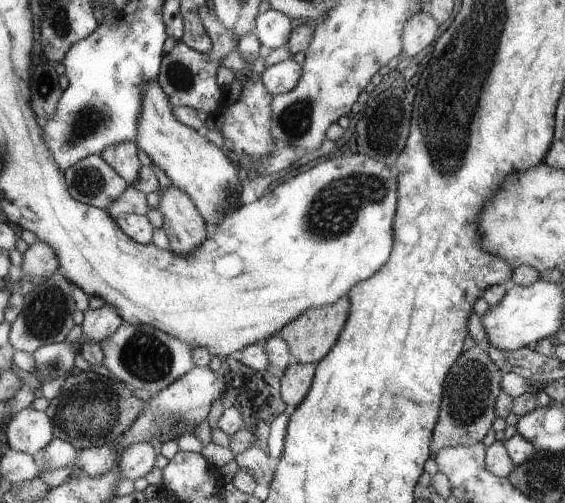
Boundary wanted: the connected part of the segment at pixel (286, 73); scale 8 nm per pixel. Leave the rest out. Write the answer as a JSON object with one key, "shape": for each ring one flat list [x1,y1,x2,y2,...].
{"shape":[[293,58,267,67,260,74,266,90,272,95,290,92,298,84,301,76,301,65,296,63]]}

